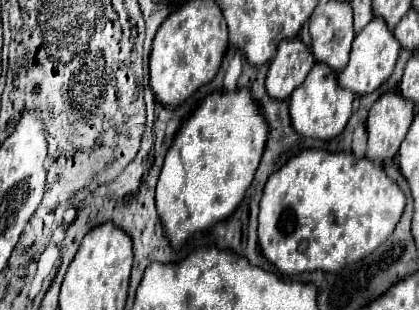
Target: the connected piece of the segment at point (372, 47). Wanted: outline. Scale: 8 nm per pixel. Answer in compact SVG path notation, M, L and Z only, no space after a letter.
M380 17L372 19L354 37L352 51L350 51L350 61L348 61L346 69L338 73L338 85L352 91L354 95L368 95L368 93L376 91L392 75L396 59L398 59L398 51L400 51L400 45L394 39L392 31L386 27L386 23Z

